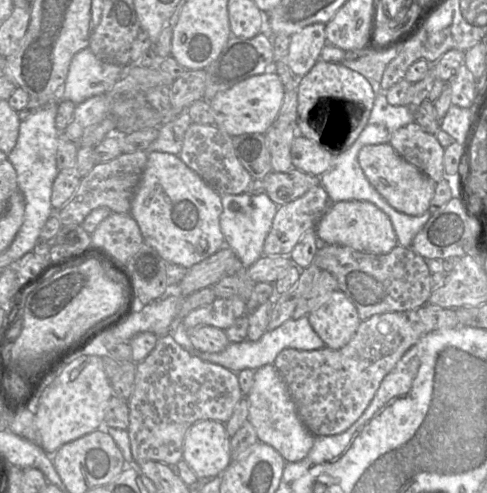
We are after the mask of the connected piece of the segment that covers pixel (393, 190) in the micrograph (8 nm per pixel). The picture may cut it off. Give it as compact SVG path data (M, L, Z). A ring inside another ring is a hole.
M389 143L363 146L358 162L371 185L394 209L410 216L418 216L428 210L436 182L404 160Z

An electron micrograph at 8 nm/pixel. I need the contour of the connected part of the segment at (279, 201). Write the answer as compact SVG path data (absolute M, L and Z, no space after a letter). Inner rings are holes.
M294 166L288 172L270 172L264 179L266 194L278 206L303 196L320 185L320 177L305 173Z

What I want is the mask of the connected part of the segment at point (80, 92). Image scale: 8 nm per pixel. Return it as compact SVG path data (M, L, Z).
M87 47L72 58L61 101L70 100L78 105L93 96L105 94L115 83L104 76L103 61Z

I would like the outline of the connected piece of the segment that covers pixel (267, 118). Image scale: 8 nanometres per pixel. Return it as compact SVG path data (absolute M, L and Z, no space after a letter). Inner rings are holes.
M274 69L248 77L232 87L219 92L209 102L214 112L215 125L232 137L265 134L273 126L283 103L284 86Z

